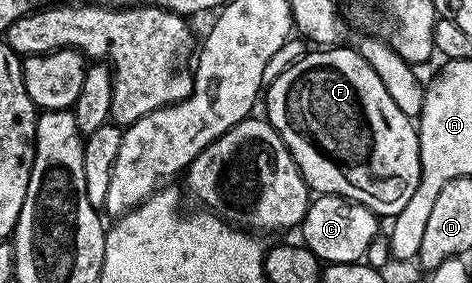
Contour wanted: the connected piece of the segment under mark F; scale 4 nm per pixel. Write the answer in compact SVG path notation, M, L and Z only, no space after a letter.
M330 45L325 49L311 50L303 59L297 59L292 66L284 69L284 73L280 73L280 77L273 79L265 88L264 115L276 133L280 133L311 192L339 195L364 205L379 217L393 217L401 213L420 183L418 129L415 120L396 109L396 101L388 97L384 81L376 77L376 69L364 61L357 49L346 46Z

